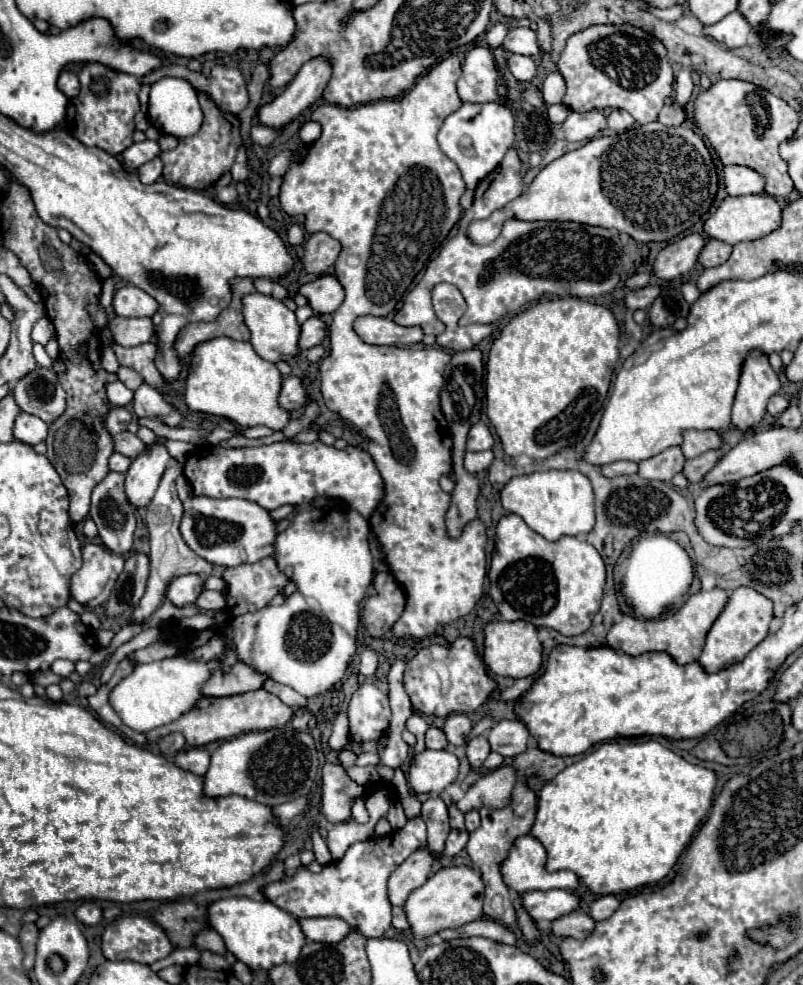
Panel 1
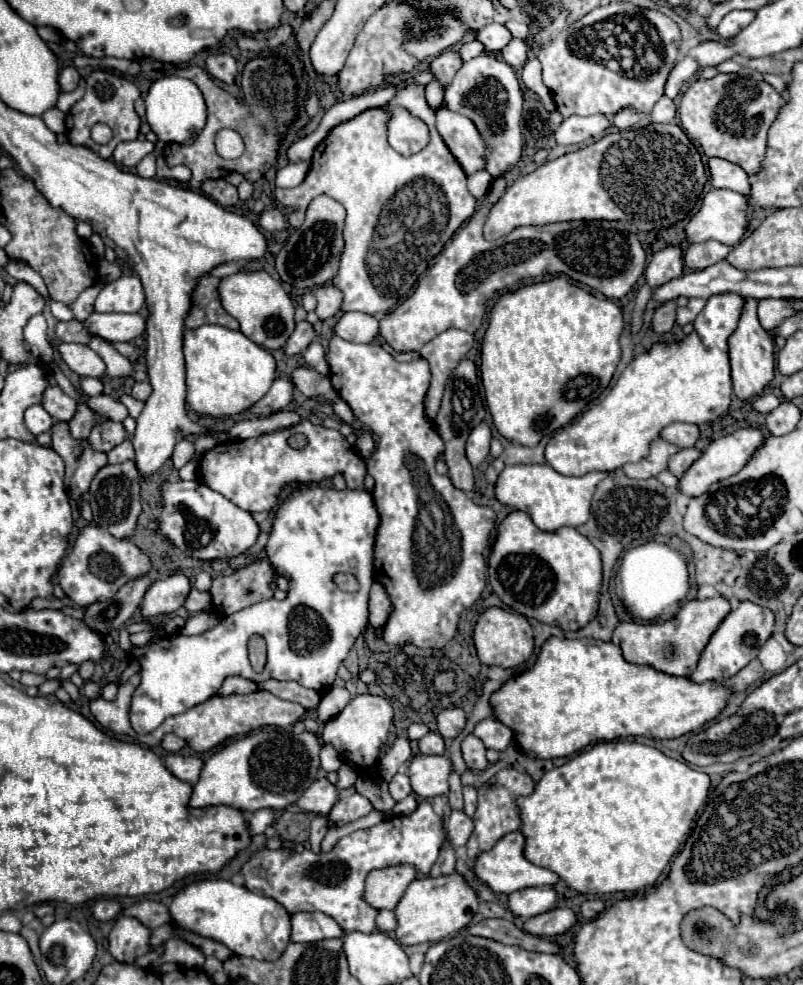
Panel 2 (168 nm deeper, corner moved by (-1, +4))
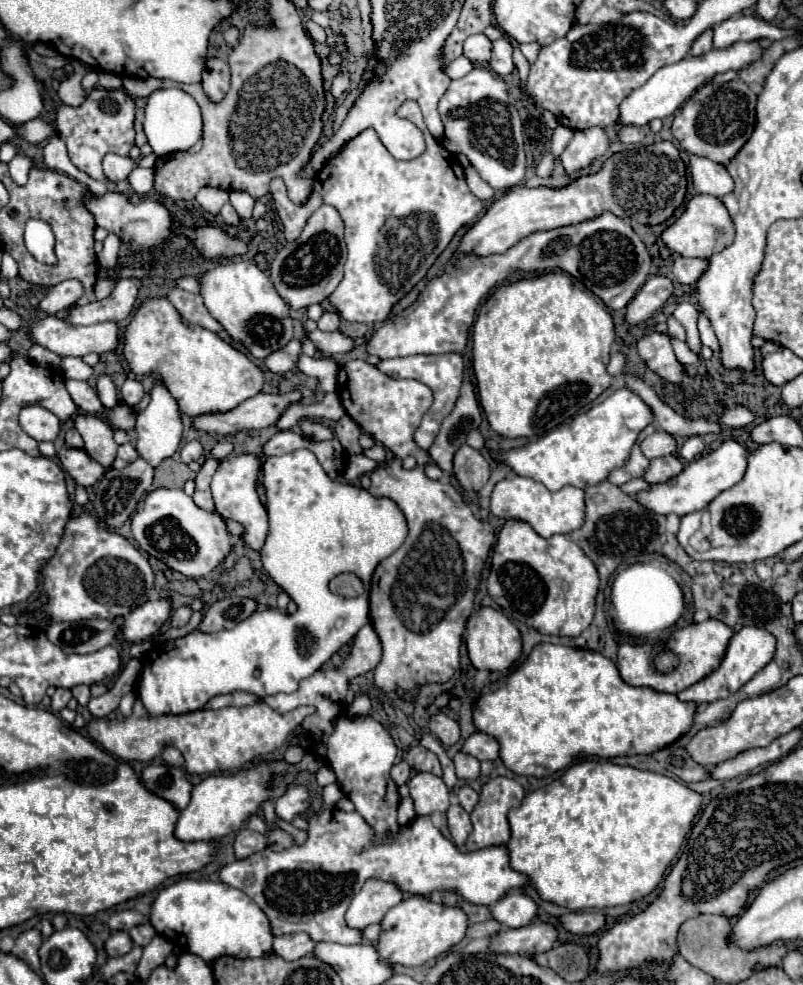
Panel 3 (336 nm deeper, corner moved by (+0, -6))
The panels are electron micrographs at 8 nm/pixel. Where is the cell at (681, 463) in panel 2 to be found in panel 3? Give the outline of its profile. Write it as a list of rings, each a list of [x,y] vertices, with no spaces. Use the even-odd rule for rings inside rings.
[[[666,456],[666,458],[654,458],[650,462],[650,470],[646,472],[646,480],[650,484],[662,484],[672,478],[676,478],[684,470],[684,462],[678,456]]]

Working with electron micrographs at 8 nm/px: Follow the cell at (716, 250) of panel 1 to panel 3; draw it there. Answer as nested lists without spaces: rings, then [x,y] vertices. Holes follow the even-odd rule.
[[[676,258],[674,260],[674,280],[680,284],[696,284],[698,278],[708,270],[706,258]]]

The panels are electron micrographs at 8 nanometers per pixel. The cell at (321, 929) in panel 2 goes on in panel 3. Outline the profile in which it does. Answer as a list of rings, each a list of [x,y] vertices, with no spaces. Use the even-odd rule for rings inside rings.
[[[306,932],[296,934],[284,934],[274,938],[274,954],[286,958],[286,960],[298,960],[314,952],[316,942]]]

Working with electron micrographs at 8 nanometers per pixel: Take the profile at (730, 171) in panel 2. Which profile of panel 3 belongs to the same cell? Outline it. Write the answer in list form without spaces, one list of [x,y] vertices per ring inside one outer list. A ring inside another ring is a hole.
[[[690,158],[690,172],[692,172],[692,184],[696,192],[710,194],[710,196],[726,196],[734,190],[734,180],[730,178],[728,170],[722,164],[710,162],[708,158]]]

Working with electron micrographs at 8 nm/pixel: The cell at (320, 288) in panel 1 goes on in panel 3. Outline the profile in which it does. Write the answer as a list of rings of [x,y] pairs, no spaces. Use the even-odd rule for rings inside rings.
[[[324,312],[322,318],[318,320],[318,328],[324,332],[334,332],[340,326],[340,316],[336,312]]]

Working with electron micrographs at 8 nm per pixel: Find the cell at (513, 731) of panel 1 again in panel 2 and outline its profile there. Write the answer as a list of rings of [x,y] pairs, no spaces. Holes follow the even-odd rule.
[[[485,718],[481,720],[475,730],[473,736],[477,736],[479,740],[483,740],[485,748],[493,748],[493,750],[505,750],[511,742],[513,742],[513,730],[507,728],[505,724],[501,724],[495,718]]]

